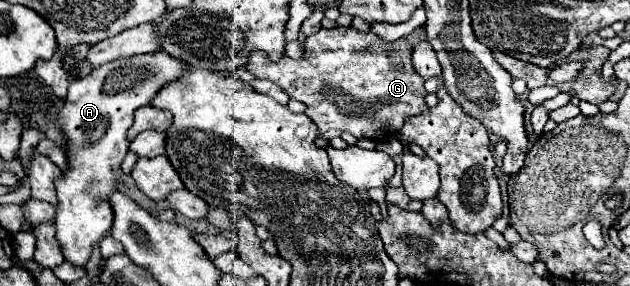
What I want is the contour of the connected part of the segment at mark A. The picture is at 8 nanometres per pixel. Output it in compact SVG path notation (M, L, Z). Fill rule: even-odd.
M167 52L131 56L91 70L89 76L69 86L65 106L59 112L57 126L69 138L69 168L57 180L57 242L67 262L85 268L93 246L113 224L109 194L115 188L119 166L129 150L127 130L133 124L133 112L153 100L153 96L171 80L177 80L187 64Z

